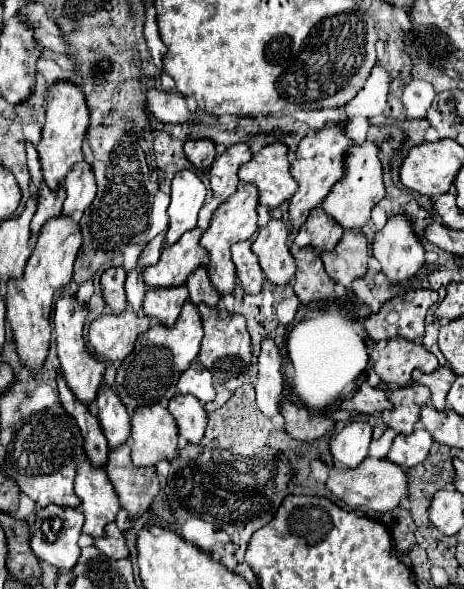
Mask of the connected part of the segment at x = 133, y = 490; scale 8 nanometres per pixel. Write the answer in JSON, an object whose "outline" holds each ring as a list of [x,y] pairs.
{"outline":[[[122,444],[120,448],[112,448],[108,452],[108,468],[106,468],[116,494],[120,496],[120,504],[128,510],[130,518],[138,518],[140,514],[144,514],[148,510],[148,506],[152,504],[152,500],[160,494],[160,482],[156,476],[154,468],[136,468],[130,460],[130,446]]]}

